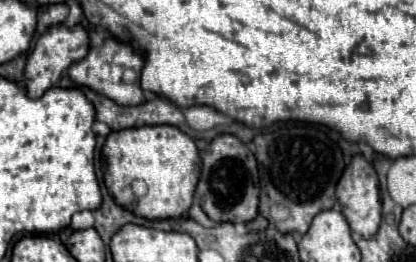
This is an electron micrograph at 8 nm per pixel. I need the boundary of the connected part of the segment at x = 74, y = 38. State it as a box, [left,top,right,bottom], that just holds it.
[25,25,89,99]

